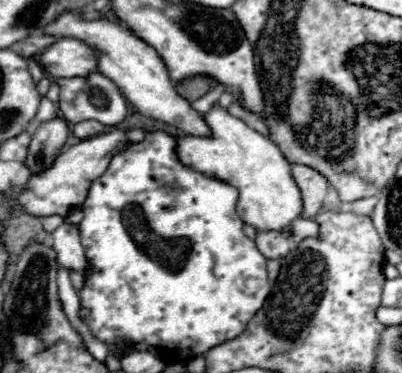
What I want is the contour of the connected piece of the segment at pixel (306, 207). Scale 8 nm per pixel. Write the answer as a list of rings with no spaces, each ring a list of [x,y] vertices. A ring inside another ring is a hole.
[[[292,165],[292,177],[302,193],[302,215],[304,219],[312,219],[318,209],[322,207],[322,201],[326,197],[328,181],[318,171],[306,167],[306,165]]]

